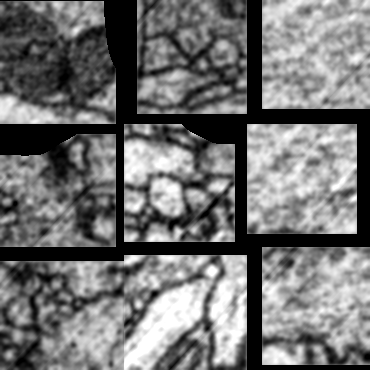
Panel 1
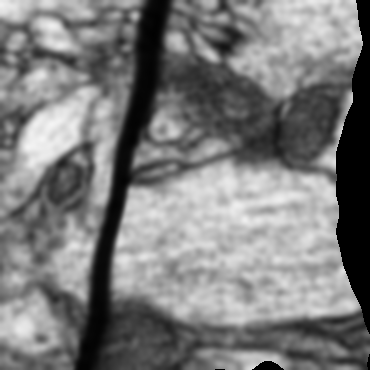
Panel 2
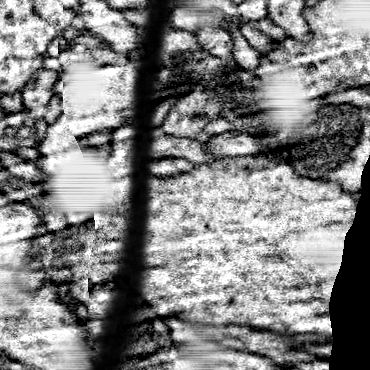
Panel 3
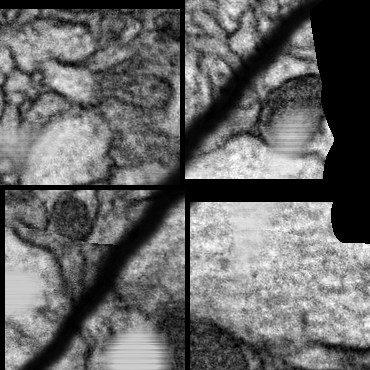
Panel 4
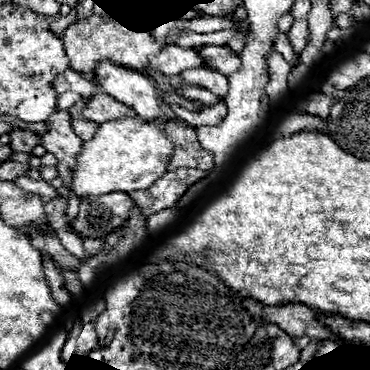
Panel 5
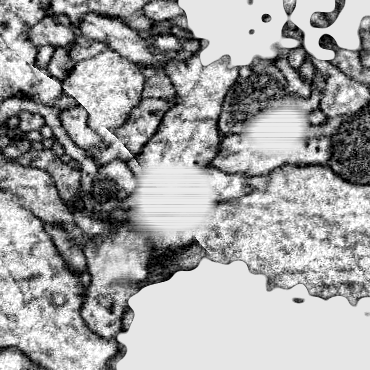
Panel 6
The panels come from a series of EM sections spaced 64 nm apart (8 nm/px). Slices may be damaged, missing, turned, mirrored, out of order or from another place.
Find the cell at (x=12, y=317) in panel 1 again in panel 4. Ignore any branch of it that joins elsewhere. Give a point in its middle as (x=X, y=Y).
(x=245, y=44)

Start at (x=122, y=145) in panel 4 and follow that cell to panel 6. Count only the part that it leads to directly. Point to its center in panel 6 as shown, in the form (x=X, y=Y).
(x=157, y=87)

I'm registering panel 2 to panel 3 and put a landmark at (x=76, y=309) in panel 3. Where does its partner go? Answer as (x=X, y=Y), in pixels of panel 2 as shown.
(x=64, y=300)

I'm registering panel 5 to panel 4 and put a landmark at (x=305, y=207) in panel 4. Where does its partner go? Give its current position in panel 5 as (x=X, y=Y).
(x=350, y=185)

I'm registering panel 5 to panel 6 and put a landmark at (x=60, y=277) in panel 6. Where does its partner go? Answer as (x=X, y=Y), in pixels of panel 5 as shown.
(x=51, y=300)

